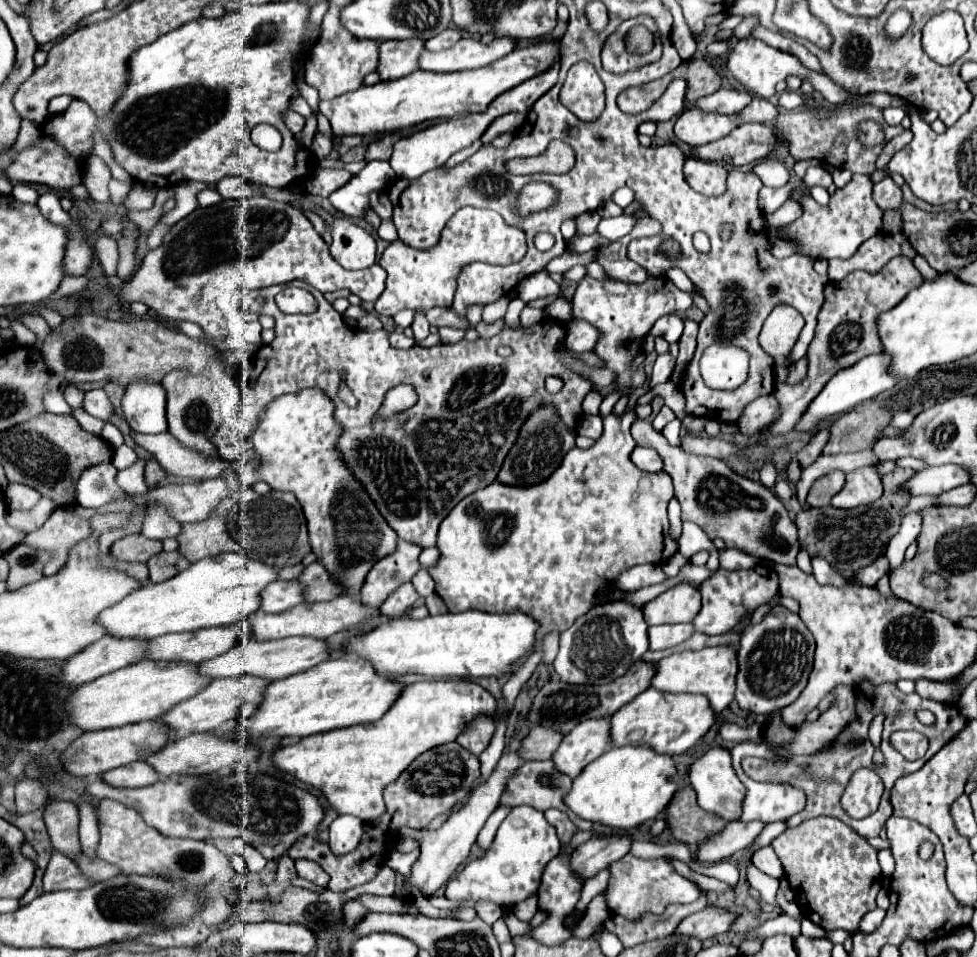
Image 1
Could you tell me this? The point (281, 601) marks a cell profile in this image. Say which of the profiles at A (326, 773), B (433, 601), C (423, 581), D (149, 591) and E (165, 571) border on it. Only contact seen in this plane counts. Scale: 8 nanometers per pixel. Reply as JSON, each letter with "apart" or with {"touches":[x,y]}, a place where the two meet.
{"A":"apart","B":"apart","C":"apart","D":{"touches":[262,590]},"E":"apart"}

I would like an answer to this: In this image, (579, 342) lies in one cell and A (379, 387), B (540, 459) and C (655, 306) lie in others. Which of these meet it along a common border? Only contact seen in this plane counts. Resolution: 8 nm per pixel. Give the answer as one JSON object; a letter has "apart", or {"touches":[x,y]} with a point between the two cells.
{"A":{"touches":[564,337]},"B":"apart","C":{"touches":[590,325]}}

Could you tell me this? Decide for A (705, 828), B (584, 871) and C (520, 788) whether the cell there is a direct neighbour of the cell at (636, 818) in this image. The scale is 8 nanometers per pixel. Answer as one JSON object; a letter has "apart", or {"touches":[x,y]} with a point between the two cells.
{"A":{"touches":[671,797]},"B":{"touches":[621,832]},"C":{"touches":[570,809]}}

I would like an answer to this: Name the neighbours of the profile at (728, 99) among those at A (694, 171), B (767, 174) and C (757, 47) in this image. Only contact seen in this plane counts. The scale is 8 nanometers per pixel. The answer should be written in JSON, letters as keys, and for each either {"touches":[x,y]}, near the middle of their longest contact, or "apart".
{"A":"apart","B":"apart","C":{"touches":[746,90]}}

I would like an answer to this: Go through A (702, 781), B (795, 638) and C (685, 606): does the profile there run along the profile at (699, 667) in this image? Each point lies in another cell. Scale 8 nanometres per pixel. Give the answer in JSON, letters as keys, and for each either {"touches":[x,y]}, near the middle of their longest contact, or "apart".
{"A":"apart","B":{"touches":[736,673]},"C":"apart"}

